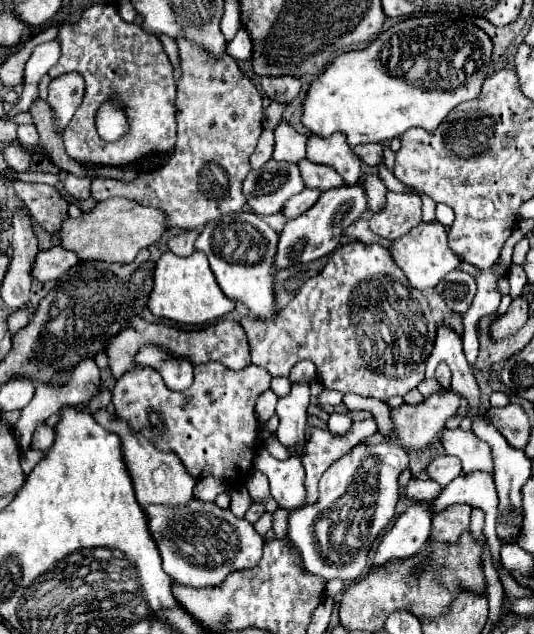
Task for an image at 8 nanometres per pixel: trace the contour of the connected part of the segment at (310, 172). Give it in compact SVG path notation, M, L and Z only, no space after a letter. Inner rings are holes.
M302 160L302 164L298 164L302 180L308 188L316 188L316 190L330 190L330 188L340 188L344 186L342 176L338 176L338 172L334 172L334 168L328 166L320 166L314 164L310 160Z

